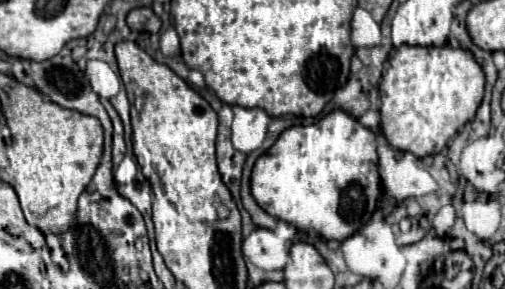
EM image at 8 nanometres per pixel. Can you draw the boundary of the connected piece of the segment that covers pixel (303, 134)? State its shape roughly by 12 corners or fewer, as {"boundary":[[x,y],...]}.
{"boundary":[[346,111],[258,157],[272,217],[344,241],[374,213],[376,135]]}

